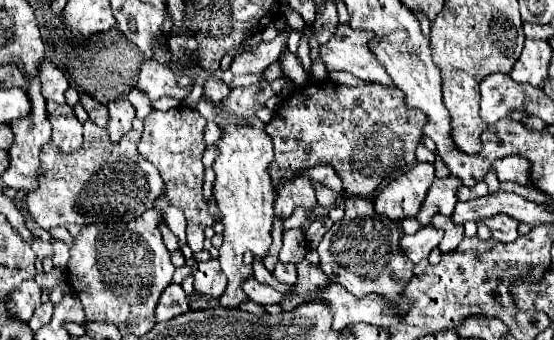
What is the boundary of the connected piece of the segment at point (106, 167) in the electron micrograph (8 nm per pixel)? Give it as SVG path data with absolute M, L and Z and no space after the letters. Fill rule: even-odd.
M86 121L84 143L78 151L66 155L52 143L42 149L42 175L38 177L38 189L26 195L26 211L40 227L52 229L56 225L66 227L68 223L128 223L142 215L142 211L154 207L154 201L164 191L164 181L158 177L156 167L136 151L140 133L132 129L118 143L110 143L104 133L104 129Z

